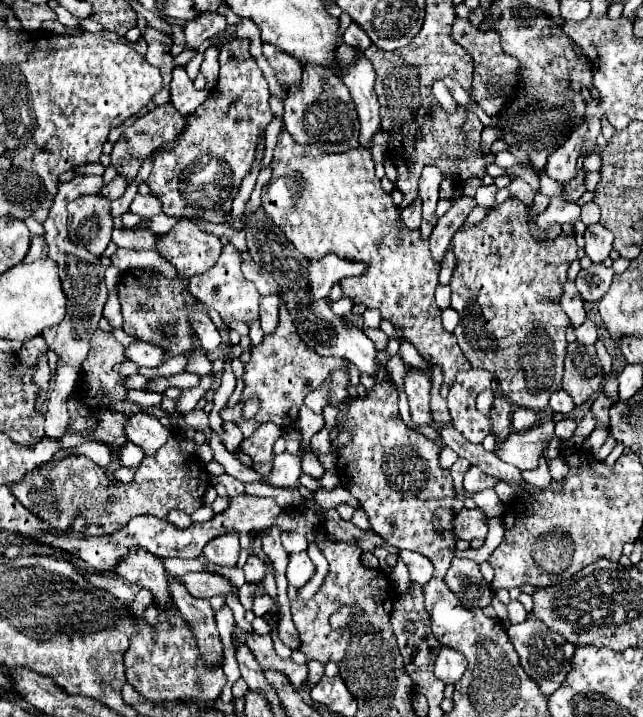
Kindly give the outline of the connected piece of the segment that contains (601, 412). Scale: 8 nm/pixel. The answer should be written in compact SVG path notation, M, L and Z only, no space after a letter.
M600 391L592 403L592 413L596 413L598 423L608 423L608 411L612 405L614 405L614 401L604 391Z

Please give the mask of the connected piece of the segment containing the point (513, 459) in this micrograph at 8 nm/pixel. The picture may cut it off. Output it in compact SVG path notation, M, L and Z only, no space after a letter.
M546 421L534 429L528 431L514 431L508 435L508 439L504 443L500 443L500 447L496 449L496 455L518 467L520 471L524 469L534 469L538 465L538 459L542 457L542 447L546 445L546 441L554 435L554 423Z

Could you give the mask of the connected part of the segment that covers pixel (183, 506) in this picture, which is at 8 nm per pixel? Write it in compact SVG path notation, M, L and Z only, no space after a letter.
M172 433L162 451L142 461L130 483L112 483L112 479L108 479L88 457L68 455L56 463L42 463L38 469L28 471L28 475L24 475L22 481L12 483L10 489L26 509L30 509L38 519L48 521L54 531L110 535L136 515L166 519L172 509L192 515L204 505L204 495L210 487L210 473L196 453L184 453L180 449L180 437L180 433Z

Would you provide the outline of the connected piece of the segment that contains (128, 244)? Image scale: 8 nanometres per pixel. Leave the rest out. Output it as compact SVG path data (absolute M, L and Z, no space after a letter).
M123 228L113 229L112 241L118 245L118 247L124 247L124 249L148 249L148 243L150 243L150 249L156 245L158 236L150 232L149 230L137 230Z

